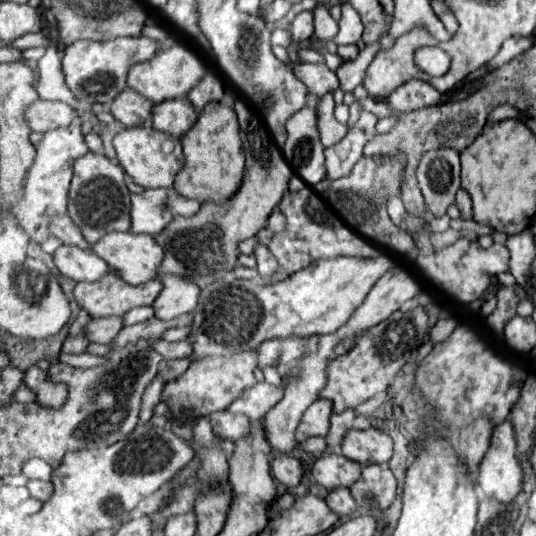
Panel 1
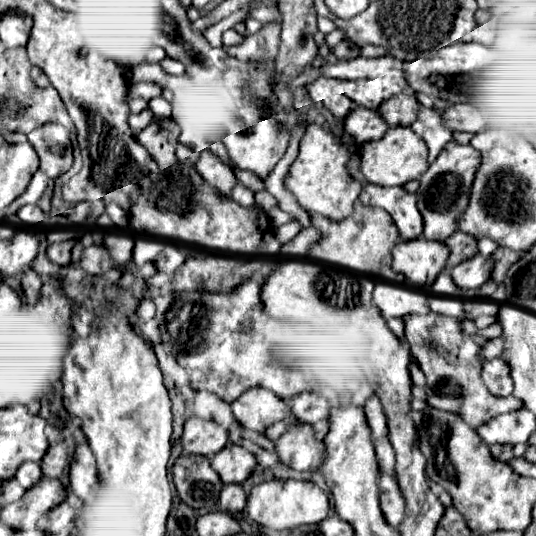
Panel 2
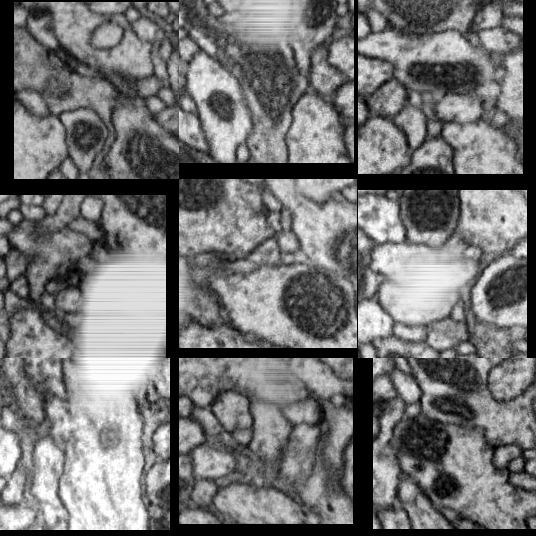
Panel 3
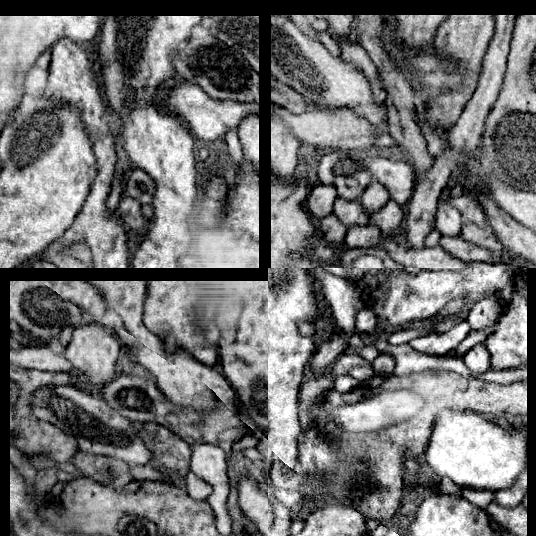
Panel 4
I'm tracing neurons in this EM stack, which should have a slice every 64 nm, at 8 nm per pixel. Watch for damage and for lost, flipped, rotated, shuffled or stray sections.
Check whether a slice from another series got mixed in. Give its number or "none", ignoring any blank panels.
4

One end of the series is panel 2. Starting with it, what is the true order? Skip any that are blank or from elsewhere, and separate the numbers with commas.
2, 3, 1

